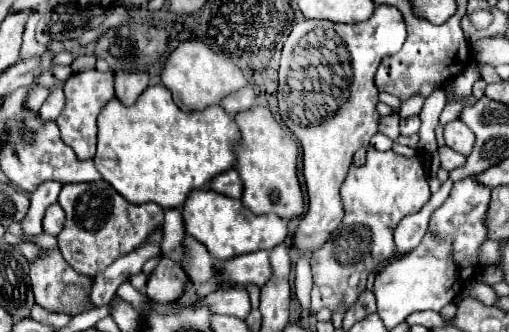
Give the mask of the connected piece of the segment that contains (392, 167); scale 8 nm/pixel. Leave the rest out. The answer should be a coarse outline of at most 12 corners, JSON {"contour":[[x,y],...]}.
{"contour":[[370,145],[312,255],[312,311],[352,305],[430,199],[424,155]]}

